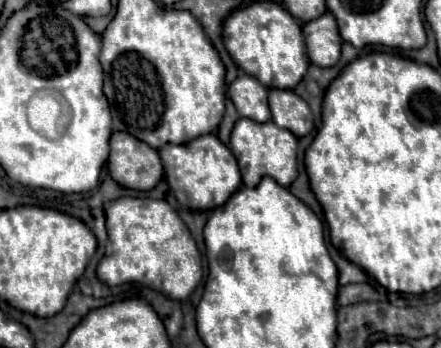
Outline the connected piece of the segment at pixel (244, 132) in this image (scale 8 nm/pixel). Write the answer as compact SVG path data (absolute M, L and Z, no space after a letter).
M239 119L231 133L231 151L237 155L247 187L255 187L263 177L273 177L283 187L289 187L297 177L297 137L277 127L273 121L255 123L251 119Z

